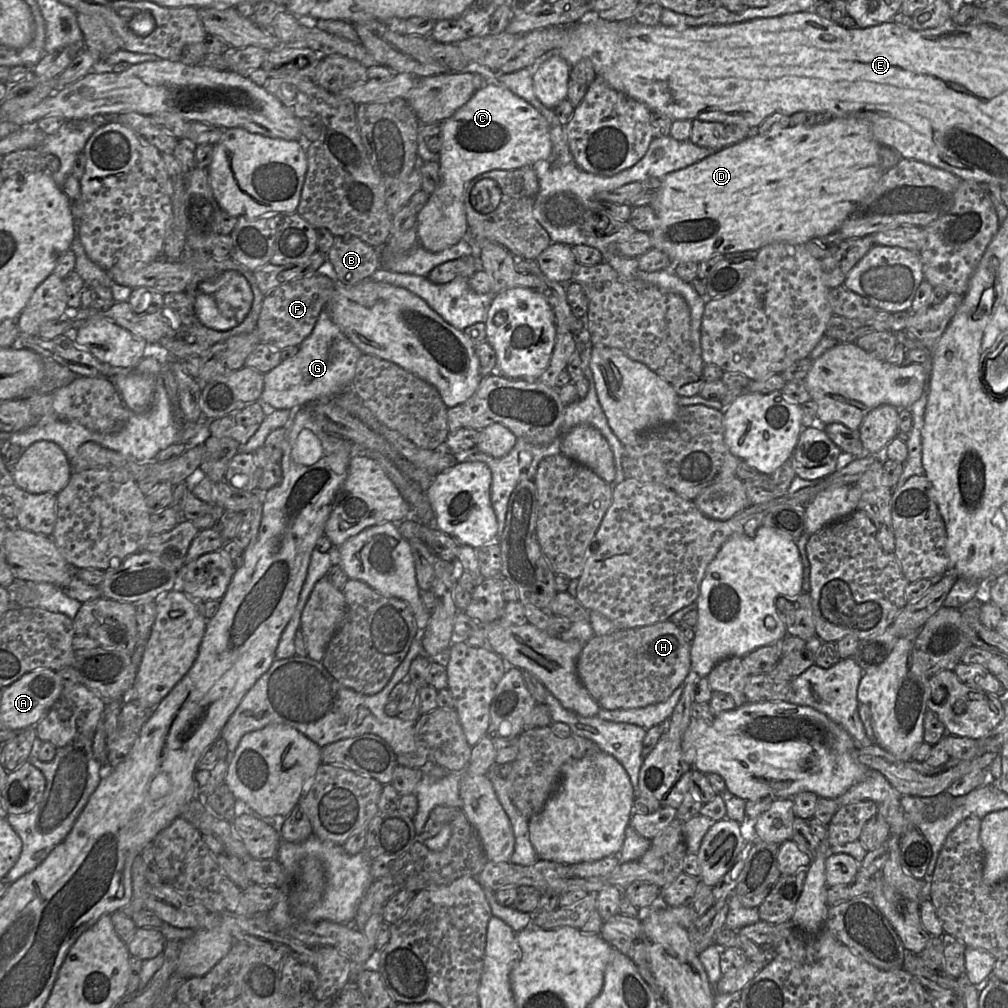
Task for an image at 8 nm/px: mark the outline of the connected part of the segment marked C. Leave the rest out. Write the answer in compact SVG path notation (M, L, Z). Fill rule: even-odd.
M497 82L483 85L466 104L442 122L443 129L438 135L442 142L438 162L440 182L418 213L416 224L418 244L434 253L467 237L465 191L471 180L492 170L533 166L552 152L546 118L532 104Z

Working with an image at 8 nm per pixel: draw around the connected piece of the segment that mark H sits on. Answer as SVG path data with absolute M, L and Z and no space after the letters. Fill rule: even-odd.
M670 620L664 622L657 622L649 626L635 627L623 630L616 630L606 635L594 635L583 647L579 658L577 660L577 673L585 688L588 690L593 699L606 710L616 709L632 709L645 707L652 704L657 704L666 701L672 693L682 685L691 671L691 642L687 641L681 634L678 628L678 624Z

